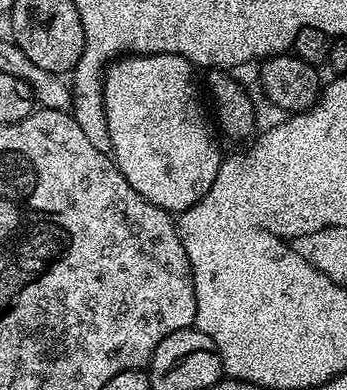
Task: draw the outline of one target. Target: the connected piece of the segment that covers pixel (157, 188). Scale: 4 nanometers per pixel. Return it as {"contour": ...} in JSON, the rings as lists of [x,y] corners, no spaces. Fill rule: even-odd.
{"contour":[[[130,55],[129,57],[115,59],[106,68],[102,81],[102,100],[108,117],[108,137],[112,137],[112,158],[114,162],[117,163],[122,176],[128,181],[128,185],[132,185],[132,189],[136,189],[136,193],[140,193],[140,197],[144,197],[152,205],[171,213],[186,211],[189,207],[202,200],[204,193],[208,193],[208,189],[212,189],[212,181],[216,181],[216,173],[220,169],[224,158],[224,152],[218,148],[219,136],[217,134],[214,136],[210,132],[212,119],[208,114],[207,104],[206,107],[202,104],[202,95],[198,92],[198,83],[194,80],[194,74],[196,74],[194,64],[189,63],[179,55]]]}

